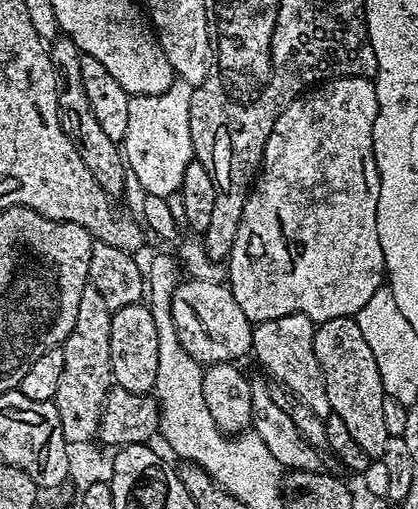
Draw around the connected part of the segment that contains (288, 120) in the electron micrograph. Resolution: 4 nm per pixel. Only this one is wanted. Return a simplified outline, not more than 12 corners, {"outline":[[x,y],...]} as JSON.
{"outline":[[371,78],[278,116],[226,260],[252,323],[385,285]]}

